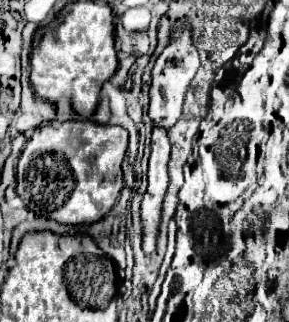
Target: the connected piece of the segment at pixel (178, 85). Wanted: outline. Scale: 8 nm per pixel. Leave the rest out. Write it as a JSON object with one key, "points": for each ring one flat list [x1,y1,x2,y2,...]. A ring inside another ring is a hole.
{"points":[[176,29,172,33,170,45,158,55,158,59,154,63,154,69,152,69,148,115,150,115,154,125,164,125,166,131,170,131,176,125,176,121,182,115,182,103,184,103,186,89,188,89,190,81,194,79,198,67,200,67,200,59,198,59,196,47,192,45,190,31,188,29]]}

